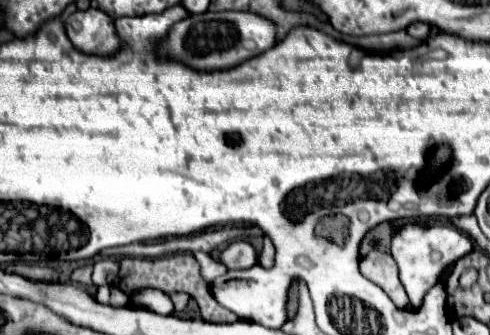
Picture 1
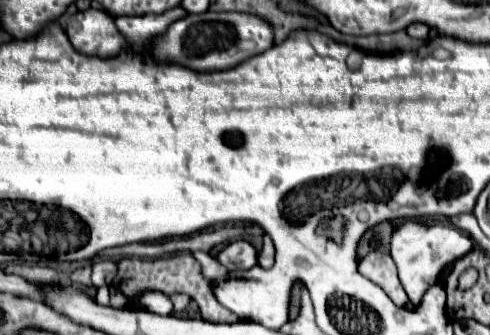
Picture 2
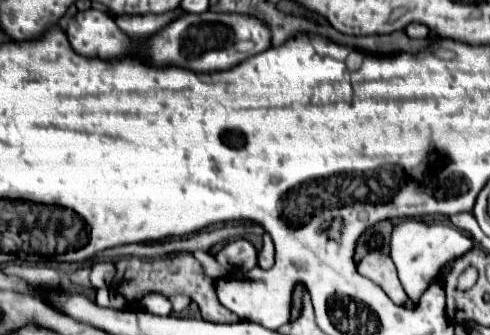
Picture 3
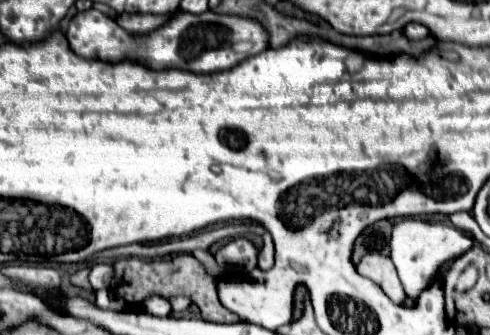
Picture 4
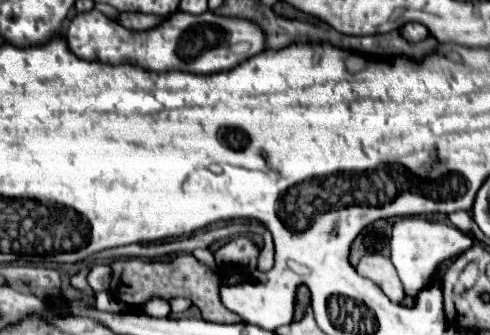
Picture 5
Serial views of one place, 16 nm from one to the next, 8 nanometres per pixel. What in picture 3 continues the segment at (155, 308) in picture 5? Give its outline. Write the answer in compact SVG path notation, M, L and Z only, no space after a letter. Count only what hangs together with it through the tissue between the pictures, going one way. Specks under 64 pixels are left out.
M152 294L152 296L146 296L140 306L144 306L146 312L150 314L156 314L156 316L168 316L172 312L172 304L168 298L160 296L160 294Z

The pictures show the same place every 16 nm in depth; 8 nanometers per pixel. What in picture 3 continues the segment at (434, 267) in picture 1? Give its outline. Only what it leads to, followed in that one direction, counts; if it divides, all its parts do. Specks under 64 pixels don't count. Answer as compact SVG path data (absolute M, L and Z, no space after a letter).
M402 220L394 226L390 246L392 246L392 260L396 264L398 278L404 286L408 298L412 302L418 302L422 292L434 282L434 278L442 270L442 266L456 260L458 256L466 254L474 246L474 240L466 232L462 232L454 226L426 224L422 220Z

